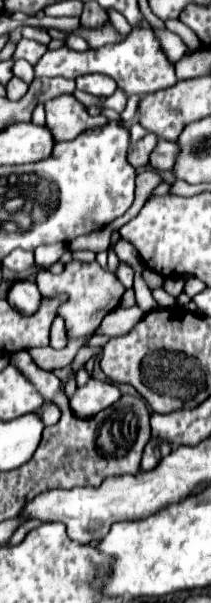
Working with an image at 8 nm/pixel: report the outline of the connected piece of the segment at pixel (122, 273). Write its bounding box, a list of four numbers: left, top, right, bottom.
[114,261,134,289]

